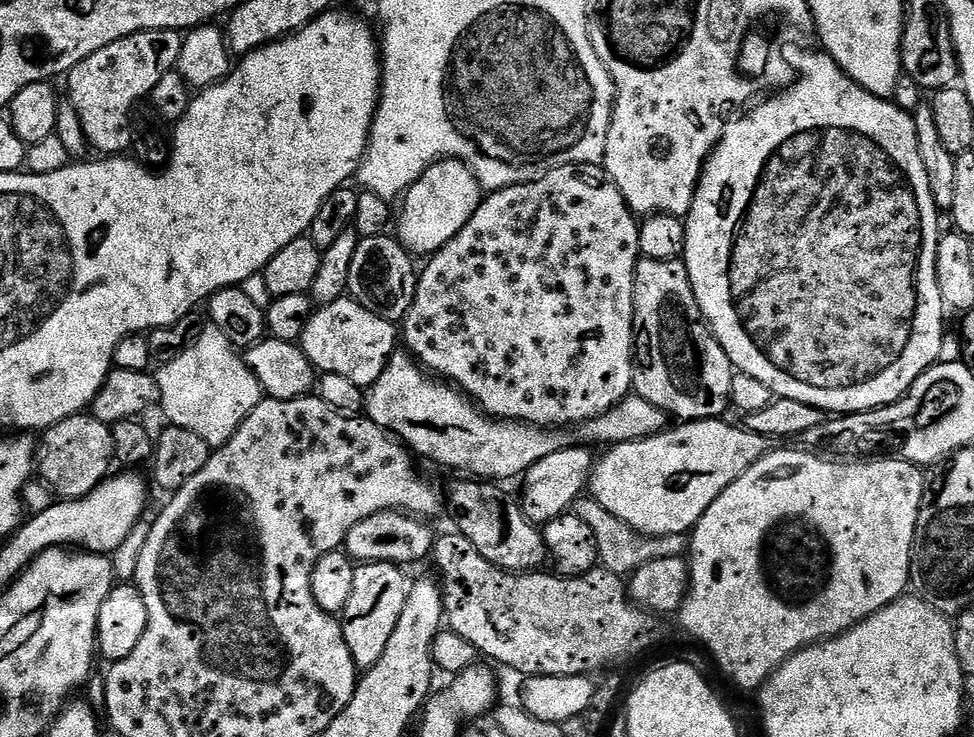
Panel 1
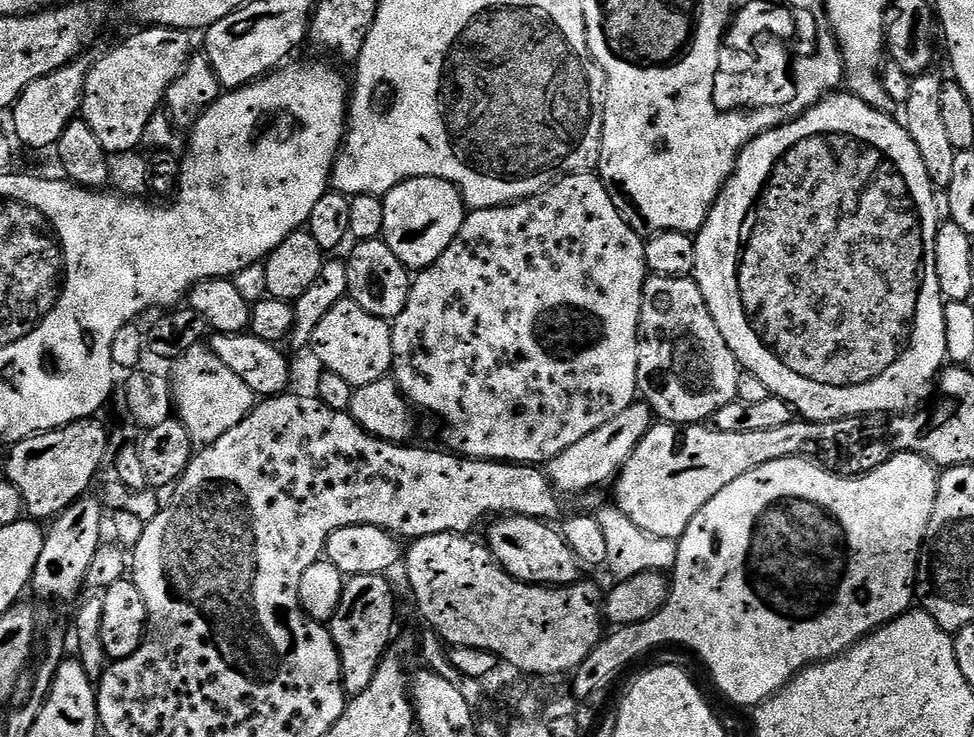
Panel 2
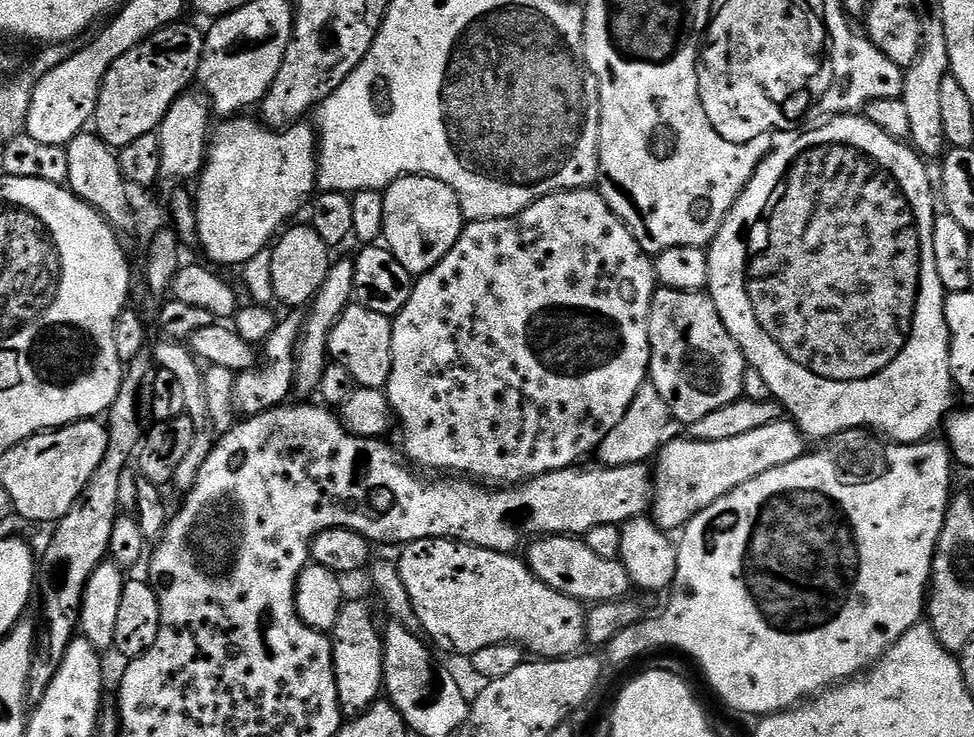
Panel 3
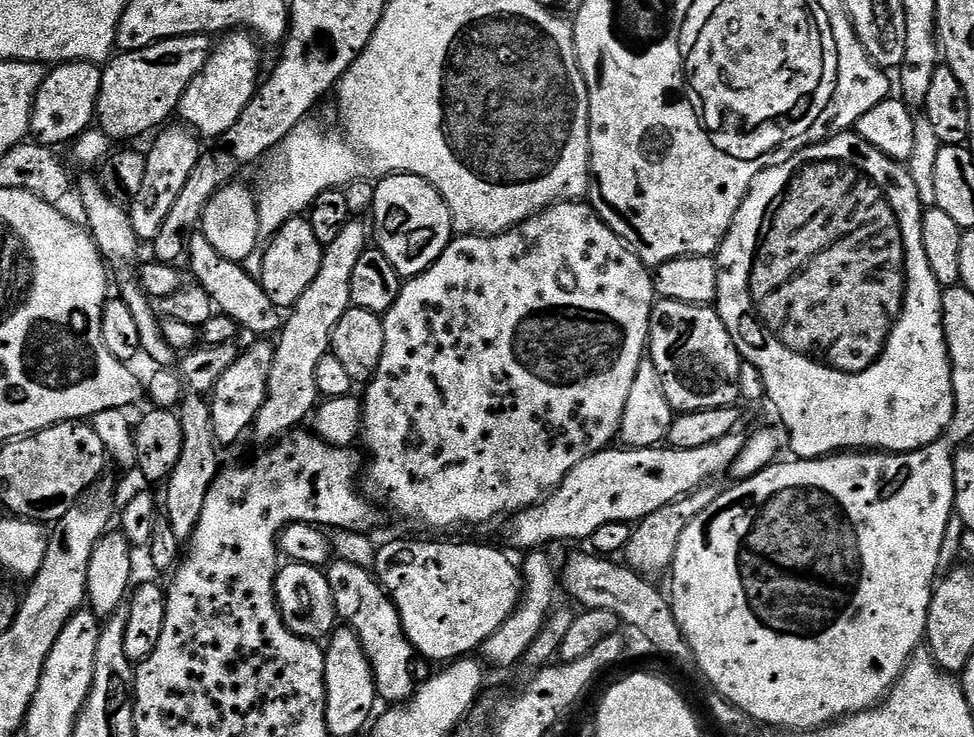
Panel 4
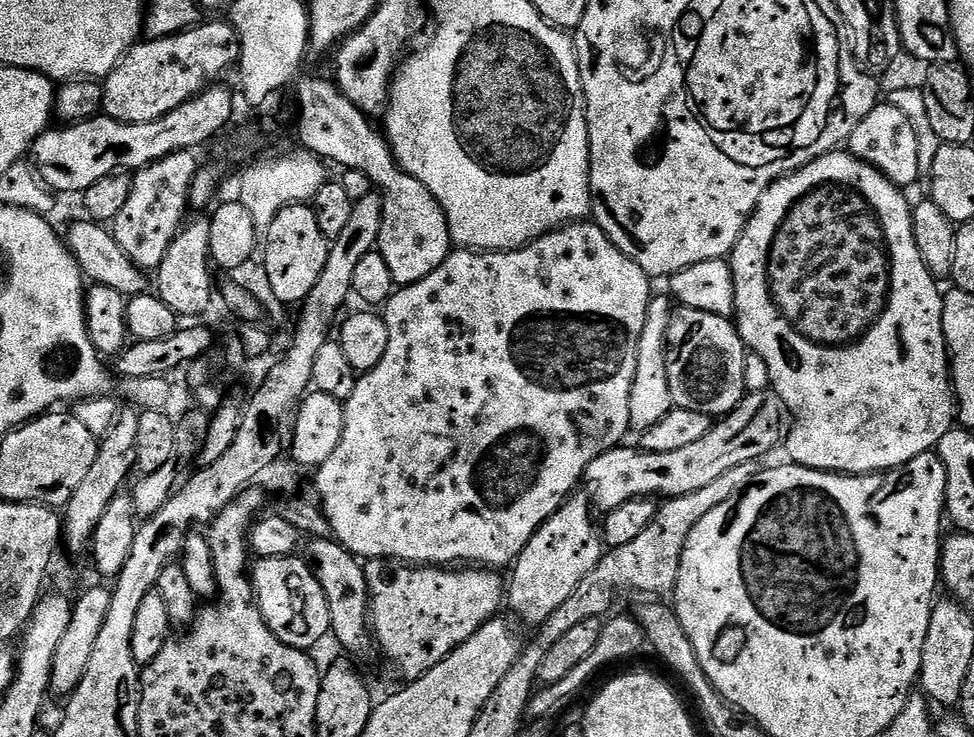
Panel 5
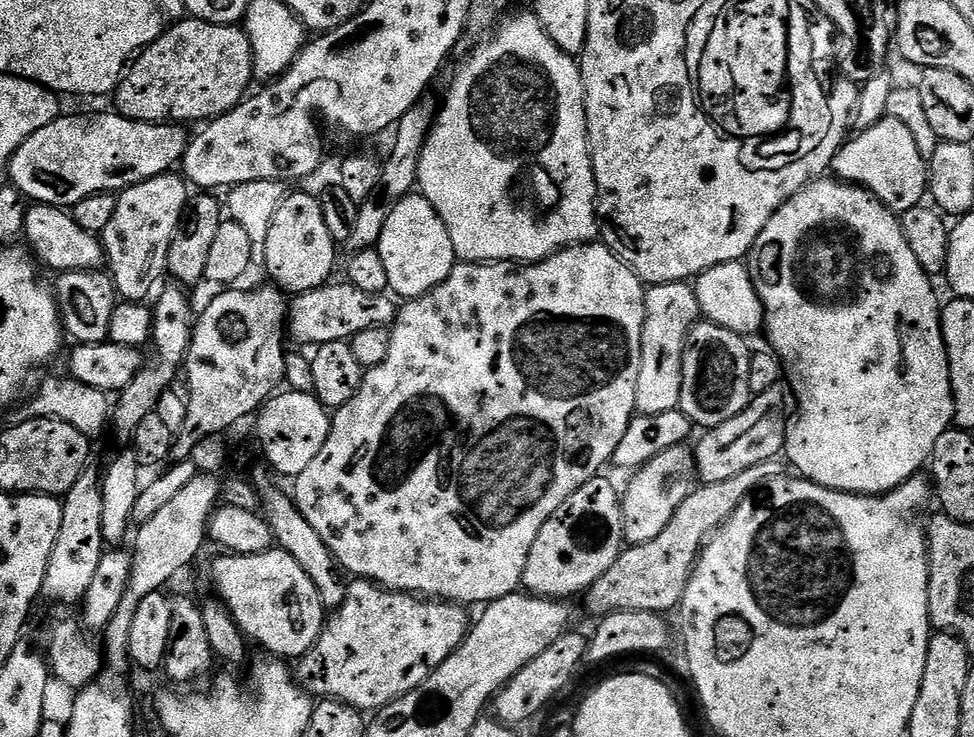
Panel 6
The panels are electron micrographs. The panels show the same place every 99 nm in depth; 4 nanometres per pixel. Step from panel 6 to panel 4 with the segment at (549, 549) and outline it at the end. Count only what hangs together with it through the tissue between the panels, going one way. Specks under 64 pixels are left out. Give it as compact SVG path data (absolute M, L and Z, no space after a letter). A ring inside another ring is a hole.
M532 550L525 555L528 557L525 558L524 564L522 563L523 592L520 604L512 616L506 618L506 622L502 622L502 626L498 626L498 630L494 630L494 634L490 634L490 638L486 638L486 642L480 645L478 652L485 665L491 666L493 664L496 668L512 668L515 664L519 665L523 661L526 650L530 650L534 638L538 638L542 626L548 621L554 608L552 603L556 600L556 588L558 592L558 564L555 564L546 553L547 551L544 550Z

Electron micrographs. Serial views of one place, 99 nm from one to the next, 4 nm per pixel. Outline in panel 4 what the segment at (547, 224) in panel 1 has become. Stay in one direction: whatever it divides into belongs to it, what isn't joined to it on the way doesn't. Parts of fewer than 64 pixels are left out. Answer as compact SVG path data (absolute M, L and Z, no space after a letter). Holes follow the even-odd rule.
M565 200L559 204L552 204L544 208L541 212L524 220L518 226L511 228L509 232L503 232L497 236L462 236L457 235L442 250L442 254L433 264L422 274L405 279L400 286L400 293L390 306L390 310L383 313L384 333L386 342L382 350L382 362L378 370L372 375L371 380L367 381L366 388L368 393L362 396L362 444L368 447L368 452L372 455L372 465L367 465L366 476L372 479L372 484L376 487L376 492L397 512L400 516L405 516L408 520L413 520L416 524L425 524L428 528L460 528L463 524L488 524L491 520L496 520L499 516L503 518L511 517L513 514L522 511L523 508L530 508L533 504L539 504L548 493L553 492L561 484L574 466L586 458L590 458L595 452L602 451L603 448L609 447L617 439L620 431L622 416L626 410L626 402L630 398L630 390L634 386L634 378L638 374L638 366L646 359L646 349L648 347L648 331L650 330L650 318L652 317L652 305L657 299L656 285L654 283L653 273L647 264L643 264L637 257L636 253L628 247L628 243L606 222L601 216L592 209L591 203L577 202L575 200Z

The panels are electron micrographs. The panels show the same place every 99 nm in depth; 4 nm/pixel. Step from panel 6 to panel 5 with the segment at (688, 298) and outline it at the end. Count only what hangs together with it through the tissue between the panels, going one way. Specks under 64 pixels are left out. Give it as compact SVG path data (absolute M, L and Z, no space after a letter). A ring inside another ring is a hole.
M653 295L648 303L646 326L642 326L642 338L638 342L638 366L634 386L630 390L630 418L631 427L635 431L637 428L640 434L652 426L658 426L658 422L662 422L662 418L666 418L666 414L670 414L674 407L668 377L668 327L672 321L674 304L667 295L664 296Z

